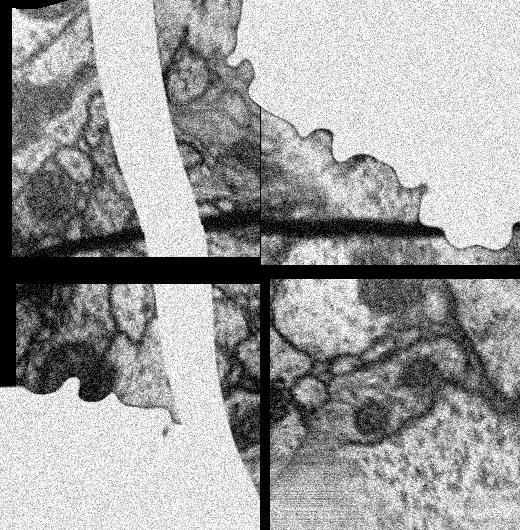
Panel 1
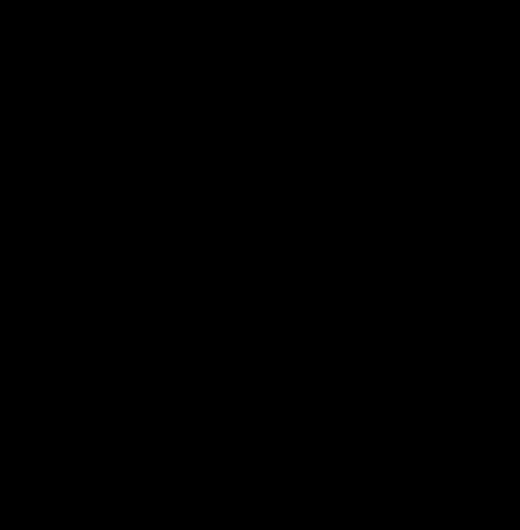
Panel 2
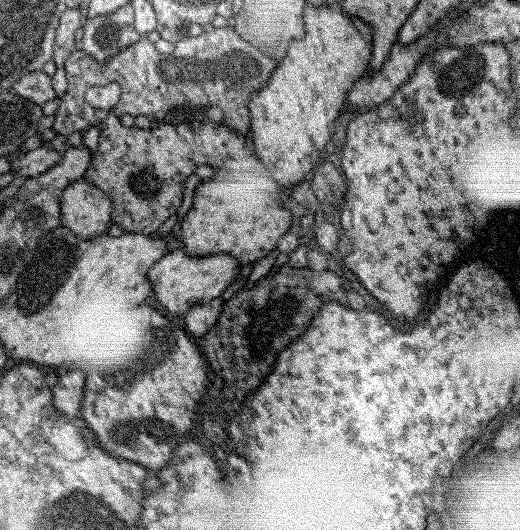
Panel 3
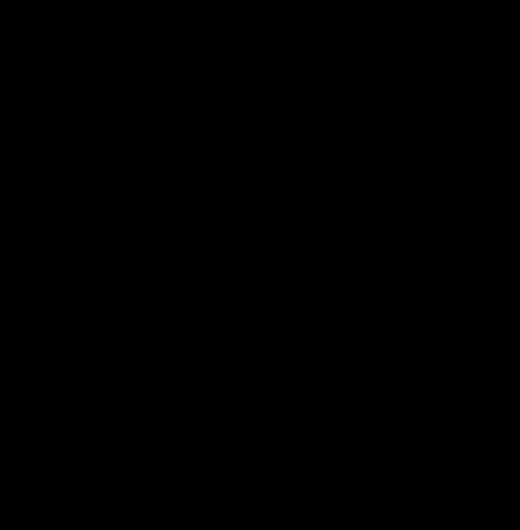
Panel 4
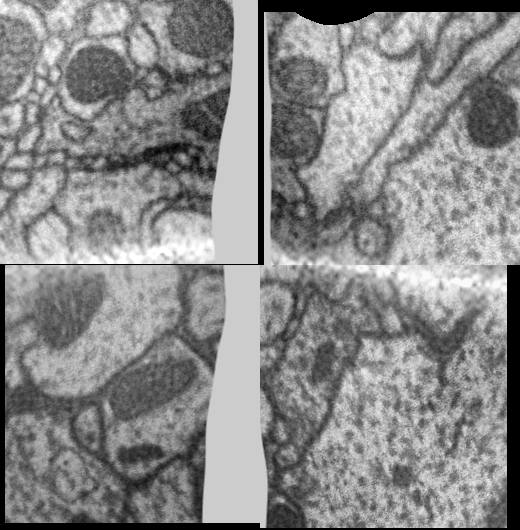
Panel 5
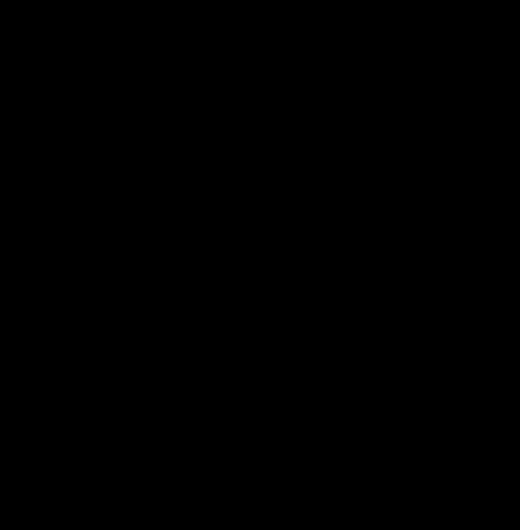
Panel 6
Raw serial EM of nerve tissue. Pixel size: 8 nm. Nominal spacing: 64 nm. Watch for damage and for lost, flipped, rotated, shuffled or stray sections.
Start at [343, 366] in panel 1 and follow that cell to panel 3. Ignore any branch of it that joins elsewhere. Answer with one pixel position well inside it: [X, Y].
[261, 269]

